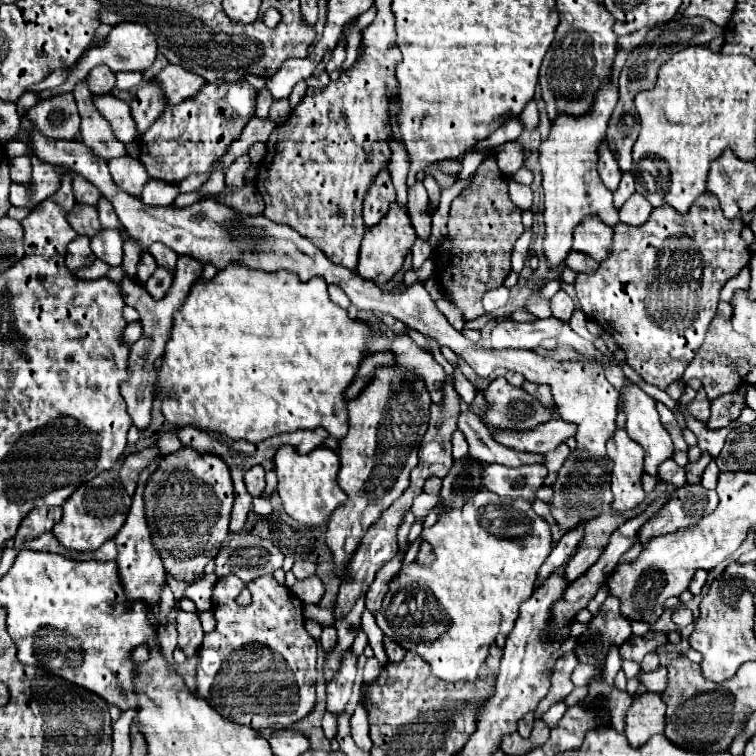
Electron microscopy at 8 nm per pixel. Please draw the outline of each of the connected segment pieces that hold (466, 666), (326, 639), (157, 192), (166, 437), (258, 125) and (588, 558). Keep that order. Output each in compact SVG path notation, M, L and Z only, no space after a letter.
M480 490L462 510L450 510L442 514L434 526L424 528L420 538L432 546L434 562L424 568L418 560L402 566L400 574L390 582L382 608L374 614L376 622L388 638L406 650L418 652L436 678L446 682L474 680L496 634L510 634L520 604L532 596L538 568L552 552L550 526L534 514L528 502L500 498L488 490Z
M322 626L320 642L322 642L322 648L324 648L326 654L332 652L330 648L334 648L334 644L336 644L336 630L334 630L334 626Z
M150 180L148 186L144 186L140 200L148 202L148 206L166 206L166 204L172 204L176 196L178 196L178 186Z
M164 432L164 434L156 440L156 448L160 450L160 458L164 458L166 454L180 450L180 448L182 448L182 442L176 438L176 434Z
M254 116L252 122L248 122L246 130L242 130L240 140L234 142L234 144L228 148L228 154L222 156L222 158L214 164L214 168L222 168L222 164L224 164L224 168L228 168L238 156L248 154L248 148L250 148L252 144L256 144L256 142L266 142L266 140L270 138L270 134L272 134L274 128L276 128L274 122L270 122L270 120L260 120L260 118Z
M580 548L572 558L570 562L566 564L564 568L564 574L568 578L568 582L574 582L578 576L582 576L594 562L596 562L596 556L600 554L600 550L592 550L592 548Z

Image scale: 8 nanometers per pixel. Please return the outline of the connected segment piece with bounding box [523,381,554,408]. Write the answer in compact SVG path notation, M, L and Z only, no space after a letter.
M526 381L523 385L524 389L532 394L532 396L536 396L542 404L546 404L546 406L550 406L550 408L554 408L554 402L552 402L552 394L550 394L550 388L547 385L538 385L529 383Z

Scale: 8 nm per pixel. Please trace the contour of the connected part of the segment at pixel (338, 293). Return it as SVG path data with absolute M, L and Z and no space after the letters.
M332 284L332 286L328 286L328 296L332 298L332 302L334 302L334 304L338 304L338 306L340 306L340 308L344 308L344 310L350 306L350 300L348 300L348 296L340 290L340 286L334 286L334 284Z

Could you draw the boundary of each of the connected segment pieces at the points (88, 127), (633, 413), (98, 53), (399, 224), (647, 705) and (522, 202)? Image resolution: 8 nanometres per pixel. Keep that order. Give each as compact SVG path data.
M80 82L74 90L74 98L82 116L82 142L100 158L104 160L112 160L112 158L120 158L124 154L128 154L133 158L140 155L139 146L135 143L125 145L116 140L116 136L112 134L112 128L108 124L106 118L100 116L100 112L96 110L96 106L92 104L92 96L88 92L86 82Z
M624 380L622 388L620 388L620 402L618 406L624 410L626 414L626 432L628 436L638 442L644 452L646 452L646 472L650 476L656 476L656 468L658 464L662 464L664 460L672 458L674 454L674 448L672 448L672 440L670 440L670 434L664 430L664 426L660 424L660 416L658 416L658 410L656 410L656 400L650 398L636 382L632 380Z
M122 22L120 26L114 26L112 32L106 36L106 46L102 48L90 48L78 62L76 66L72 68L68 80L56 88L50 88L50 90L42 90L38 92L38 100L44 100L44 98L54 98L56 94L68 94L72 92L72 86L76 86L76 82L80 82L80 78L86 78L88 76L88 70L92 70L94 66L98 64L108 64L114 72L122 72L122 70L146 70L152 66L154 58L156 58L156 52L158 52L158 46L156 46L156 38L154 34L144 26L144 24L138 24L138 22Z
M394 202L390 206L388 214L380 220L380 224L376 224L374 228L366 230L364 240L362 240L362 248L360 248L358 274L364 280L374 280L376 286L382 286L384 282L392 280L392 276L402 268L406 254L412 250L414 240L416 240L416 232L414 232L414 226L410 222L408 210Z
M644 692L642 696L634 698L632 706L626 712L626 726L624 734L630 746L642 746L650 736L664 732L664 714L666 704L662 702L660 694Z
M514 180L508 182L510 184L510 198L512 202L520 208L520 210L530 210L532 208L532 190L524 184L518 184Z

